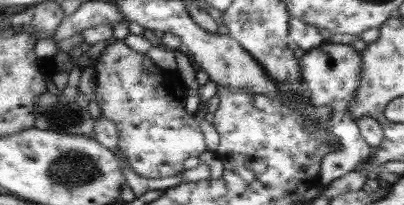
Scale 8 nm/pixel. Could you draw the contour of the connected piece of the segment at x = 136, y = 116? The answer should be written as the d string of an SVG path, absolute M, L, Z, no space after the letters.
M116 40L100 53L93 65L95 73L95 100L100 106L101 115L110 119L119 131L118 148L127 166L136 173L147 177L172 177L182 172L182 163L188 157L198 157L206 151L204 137L194 121L194 115L184 111L185 101L176 101L164 89L162 69L156 67L146 54L136 53L123 40Z

